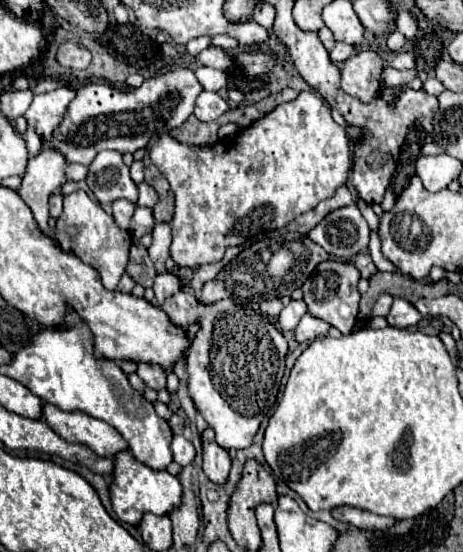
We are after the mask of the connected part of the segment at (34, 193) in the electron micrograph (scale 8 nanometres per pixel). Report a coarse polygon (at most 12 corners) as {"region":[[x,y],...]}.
{"region":[[56,150],[28,158],[18,188],[40,232],[50,234],[48,198],[66,182]]}

